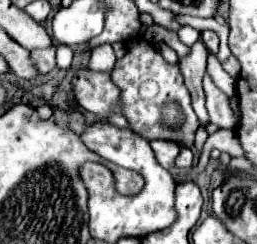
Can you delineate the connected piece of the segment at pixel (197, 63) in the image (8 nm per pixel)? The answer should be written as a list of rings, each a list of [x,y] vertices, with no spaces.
[[[198,39],[186,57],[180,57],[178,65],[180,65],[180,71],[184,75],[184,81],[186,81],[186,87],[192,95],[192,107],[200,119],[200,123],[204,125],[208,121],[208,111],[204,107],[204,91],[202,91],[202,77],[204,77],[204,71],[206,71],[206,57],[208,57],[208,51],[204,47],[204,43]]]

